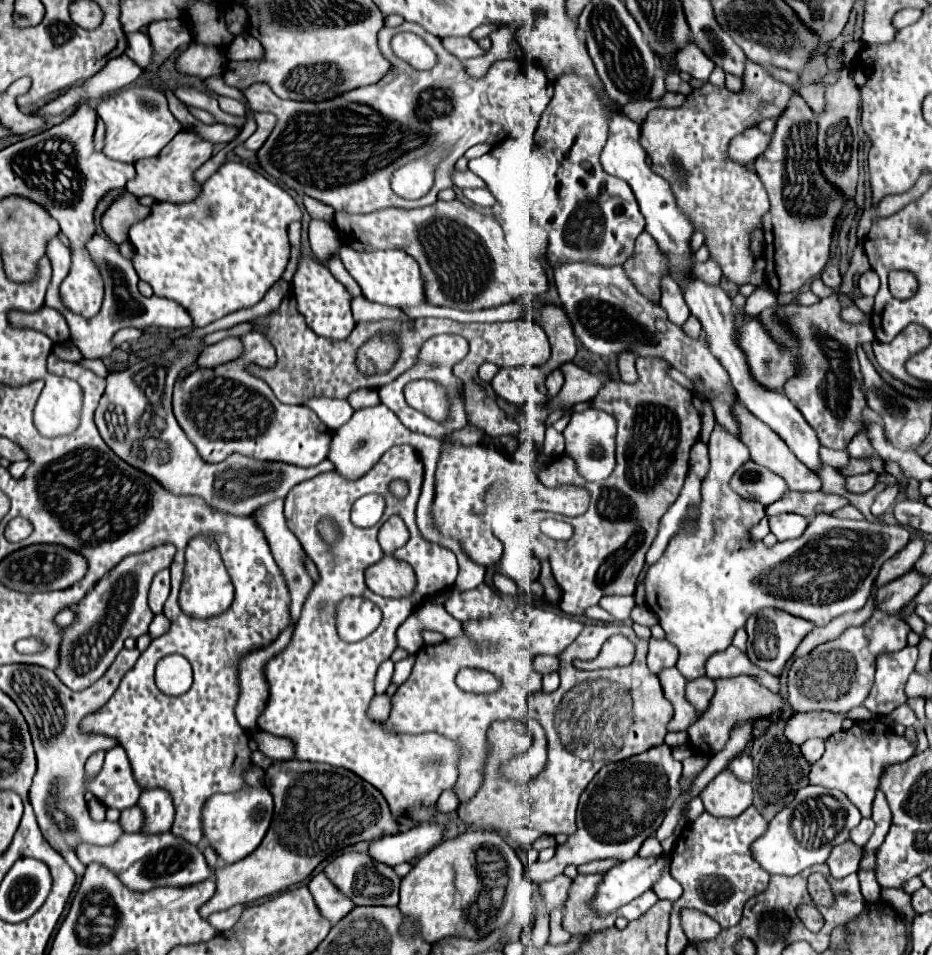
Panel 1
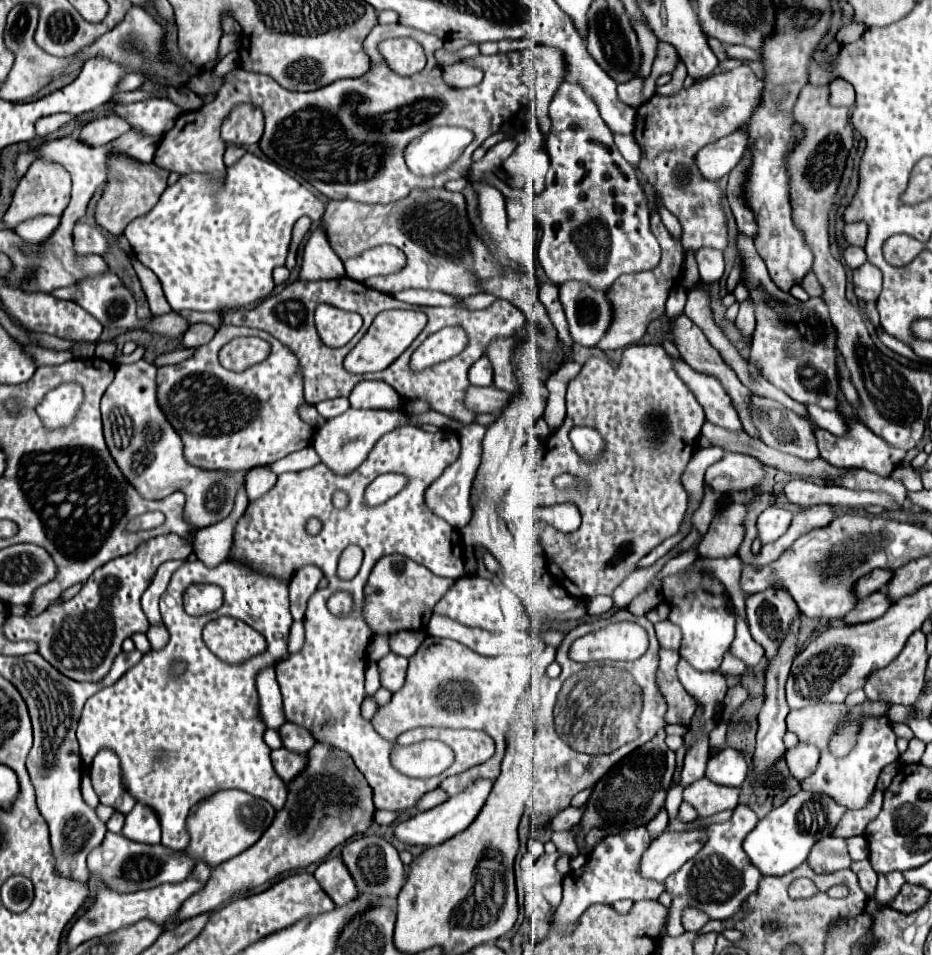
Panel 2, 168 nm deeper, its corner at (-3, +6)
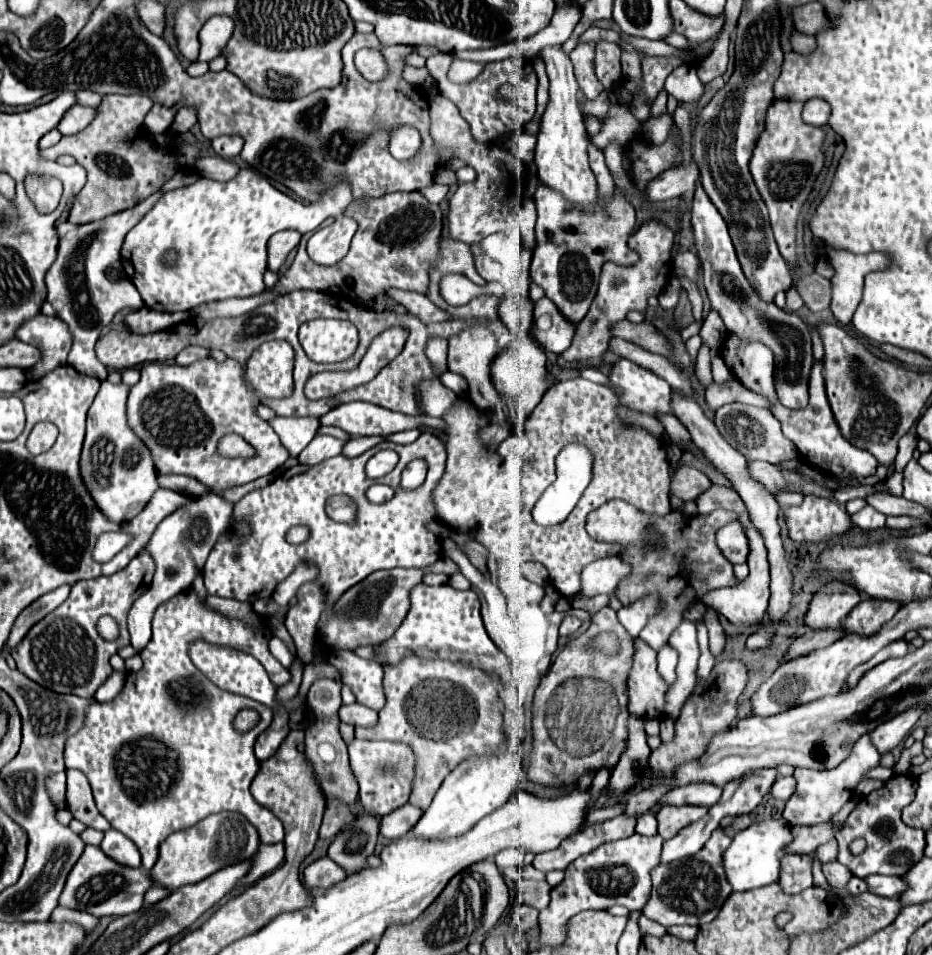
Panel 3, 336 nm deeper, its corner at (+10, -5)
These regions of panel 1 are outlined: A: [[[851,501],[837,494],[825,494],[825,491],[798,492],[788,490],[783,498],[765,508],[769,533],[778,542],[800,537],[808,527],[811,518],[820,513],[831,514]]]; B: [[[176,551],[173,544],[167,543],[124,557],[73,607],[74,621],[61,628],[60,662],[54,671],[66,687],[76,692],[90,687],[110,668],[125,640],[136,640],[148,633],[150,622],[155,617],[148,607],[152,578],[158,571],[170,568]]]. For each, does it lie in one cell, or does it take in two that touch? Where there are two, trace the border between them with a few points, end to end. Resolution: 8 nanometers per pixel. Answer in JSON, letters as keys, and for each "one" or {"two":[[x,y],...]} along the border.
{"A":{"two":[[767,516],[782,512],[796,512],[810,518]]},"B":"one"}

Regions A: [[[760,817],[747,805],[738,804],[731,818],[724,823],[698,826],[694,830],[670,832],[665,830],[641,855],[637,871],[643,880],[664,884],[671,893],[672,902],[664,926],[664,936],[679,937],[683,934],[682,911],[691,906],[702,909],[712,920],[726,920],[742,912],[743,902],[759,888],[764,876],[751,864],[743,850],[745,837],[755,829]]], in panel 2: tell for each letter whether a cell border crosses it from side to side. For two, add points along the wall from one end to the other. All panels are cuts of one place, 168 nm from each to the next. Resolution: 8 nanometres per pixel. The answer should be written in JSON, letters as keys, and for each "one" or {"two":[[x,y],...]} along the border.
{"A":{"two":[[705,827],[705,837],[700,849],[693,857],[673,872],[664,883]]}}

